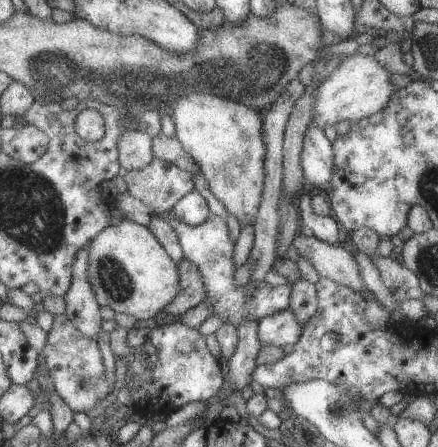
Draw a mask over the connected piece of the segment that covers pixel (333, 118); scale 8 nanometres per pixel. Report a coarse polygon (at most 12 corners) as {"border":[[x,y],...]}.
{"border":[[354,52],[314,91],[312,122],[358,121],[394,93],[375,57]]}

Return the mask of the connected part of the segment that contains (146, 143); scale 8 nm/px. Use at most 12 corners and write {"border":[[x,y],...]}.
{"border":[[125,131],[117,142],[121,168],[145,168],[153,158],[147,132]]}

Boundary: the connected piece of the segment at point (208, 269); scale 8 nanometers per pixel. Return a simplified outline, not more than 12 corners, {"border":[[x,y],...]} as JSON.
{"border":[[209,212],[173,227],[211,315],[236,328],[289,306],[289,284],[233,284],[234,242]]}

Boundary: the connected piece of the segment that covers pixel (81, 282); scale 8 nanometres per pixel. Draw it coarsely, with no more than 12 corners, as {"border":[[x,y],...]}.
{"border":[[88,244],[77,255],[66,315],[96,340],[102,318],[89,282]]}

